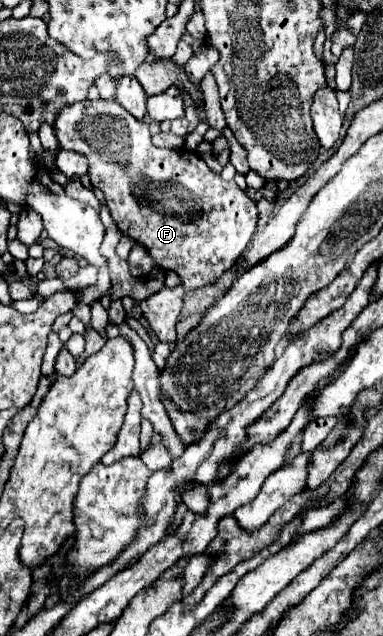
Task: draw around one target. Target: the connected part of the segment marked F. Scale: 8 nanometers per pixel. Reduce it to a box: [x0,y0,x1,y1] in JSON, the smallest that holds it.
[53,98,259,290]

